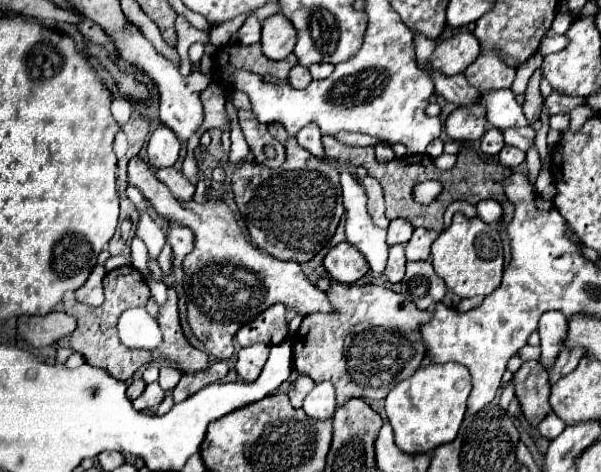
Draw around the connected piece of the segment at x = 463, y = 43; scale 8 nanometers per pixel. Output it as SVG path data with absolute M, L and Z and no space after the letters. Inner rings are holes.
M461 31L447 41L439 41L433 57L431 67L443 71L445 75L463 73L481 53L481 43L475 39L473 33Z

